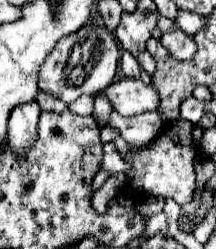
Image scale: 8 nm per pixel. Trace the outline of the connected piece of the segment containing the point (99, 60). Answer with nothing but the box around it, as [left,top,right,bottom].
[38,25,120,105]

